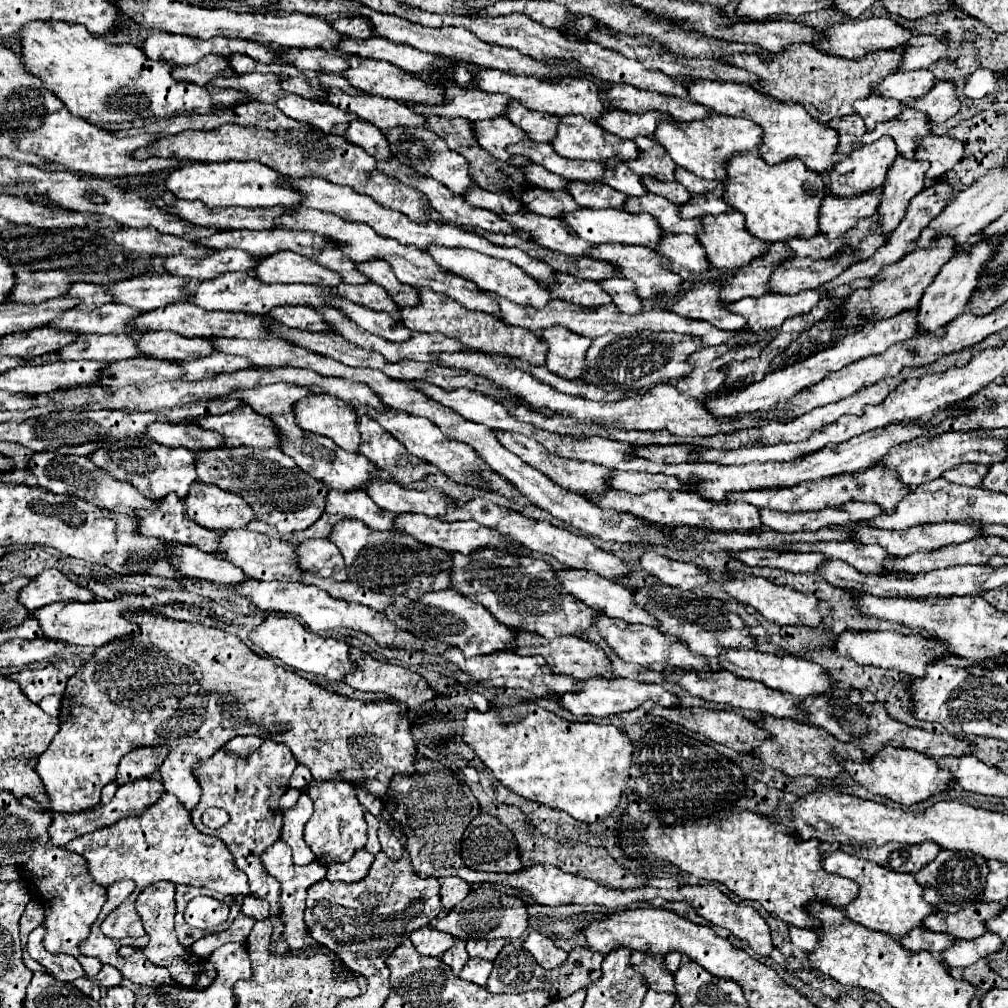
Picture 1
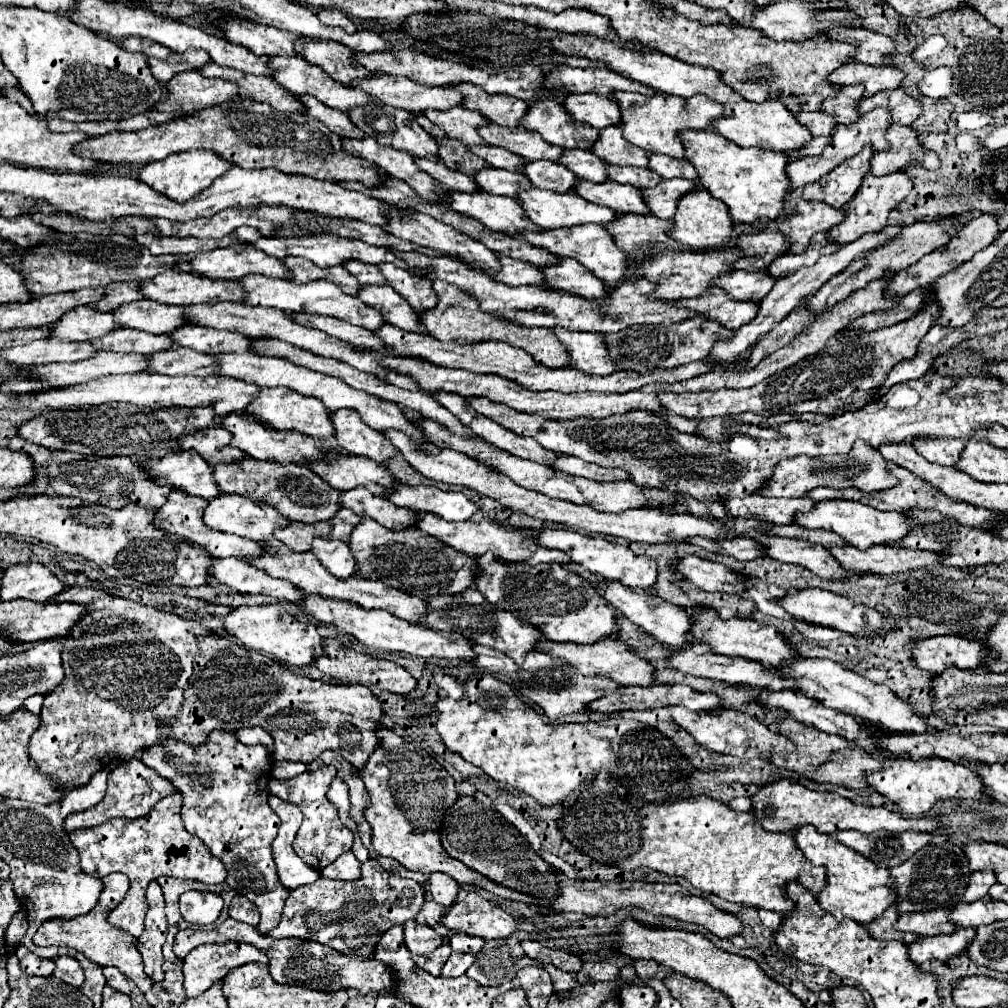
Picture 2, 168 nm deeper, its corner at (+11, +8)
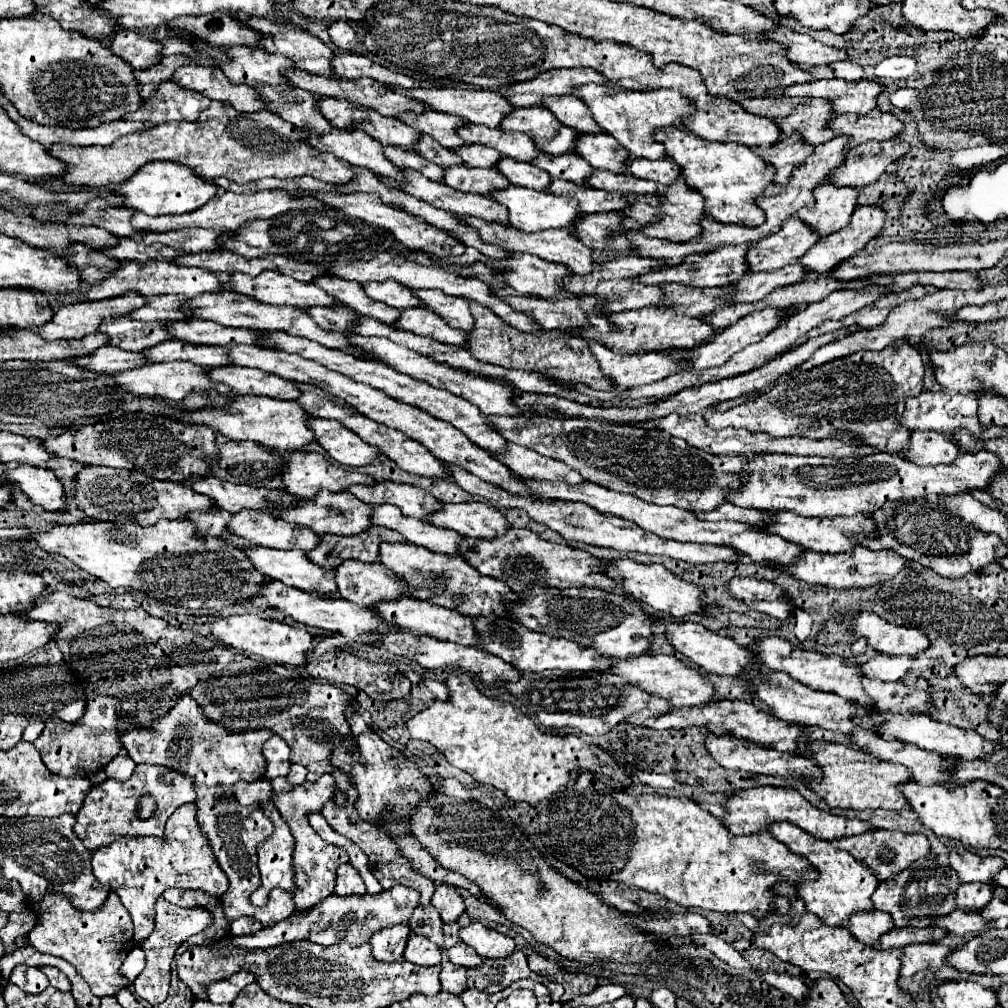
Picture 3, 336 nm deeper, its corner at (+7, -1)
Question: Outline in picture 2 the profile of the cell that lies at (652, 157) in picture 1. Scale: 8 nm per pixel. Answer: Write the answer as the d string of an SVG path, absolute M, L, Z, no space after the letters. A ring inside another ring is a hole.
M618 126L602 128L598 140L590 150L606 164L640 166L640 168L648 166L646 150L638 150L636 146L630 146L630 142L622 138L622 130L618 130Z

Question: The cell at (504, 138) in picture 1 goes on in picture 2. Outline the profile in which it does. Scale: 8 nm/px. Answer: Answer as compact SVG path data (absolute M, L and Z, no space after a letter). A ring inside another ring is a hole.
M454 106L446 112L438 112L438 110L424 110L422 112L432 124L440 126L448 138L456 138L462 144L470 146L470 144L482 144L482 138L478 136L476 128L488 124L486 118L482 118L482 114L478 114L476 110L466 110L464 106Z

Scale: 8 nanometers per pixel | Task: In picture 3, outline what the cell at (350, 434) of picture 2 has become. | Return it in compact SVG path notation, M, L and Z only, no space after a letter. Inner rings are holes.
M310 419L310 429L316 441L330 453L334 461L346 467L360 467L372 463L380 451L362 441L354 431L332 419Z

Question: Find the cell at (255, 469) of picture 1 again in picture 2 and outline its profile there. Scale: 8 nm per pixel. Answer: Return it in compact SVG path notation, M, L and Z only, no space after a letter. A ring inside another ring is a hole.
M250 458L242 460L238 466L214 466L214 476L226 494L238 494L264 502L280 514L286 514L290 520L314 524L334 518L342 508L340 492L328 486L308 466L274 466L274 462L254 462L254 458Z

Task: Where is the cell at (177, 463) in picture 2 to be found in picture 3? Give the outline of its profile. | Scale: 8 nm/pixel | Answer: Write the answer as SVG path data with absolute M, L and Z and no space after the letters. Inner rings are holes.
M196 475L194 479L190 479L190 487L210 499L214 499L214 505L218 509L224 509L228 513L238 513L240 509L248 507L248 509L264 509L266 501L276 501L276 503L284 503L290 505L290 501L294 499L294 495L286 493L286 491L274 491L274 489L266 489L266 487L248 487L248 485L234 485L228 481L222 481L214 475L208 477L200 477Z

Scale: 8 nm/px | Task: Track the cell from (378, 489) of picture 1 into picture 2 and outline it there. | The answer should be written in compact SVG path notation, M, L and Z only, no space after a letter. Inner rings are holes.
M398 486L398 490L386 496L396 506L412 508L418 512L436 514L448 522L470 520L474 514L480 512L480 504L472 502L462 492L444 492L440 488L430 486Z

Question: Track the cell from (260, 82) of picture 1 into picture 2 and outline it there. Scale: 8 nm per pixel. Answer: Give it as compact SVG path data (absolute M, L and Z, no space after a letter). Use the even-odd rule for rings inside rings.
M198 70L176 74L170 82L166 82L166 88L168 98L156 102L154 110L192 114L238 96L232 82L222 82L222 78L204 78Z

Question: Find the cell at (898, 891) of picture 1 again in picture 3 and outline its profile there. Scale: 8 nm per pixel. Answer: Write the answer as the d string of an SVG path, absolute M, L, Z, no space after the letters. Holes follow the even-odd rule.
M774 823L768 829L778 841L786 843L790 851L804 855L810 865L814 869L820 871L820 879L818 881L802 881L798 885L798 895L806 901L806 909L814 915L818 915L826 925L832 927L846 927L850 923L850 915L854 913L862 913L862 911L872 911L872 893L878 887L878 879L876 875L866 869L866 865L858 863L850 853L838 849L834 843L830 841L820 841L814 839L812 835L808 835L806 831L802 831L800 827L792 825L792 823Z

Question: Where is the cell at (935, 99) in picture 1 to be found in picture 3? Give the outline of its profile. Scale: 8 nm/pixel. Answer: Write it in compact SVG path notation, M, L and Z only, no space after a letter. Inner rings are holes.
M872 109L866 115L838 115L830 119L830 127L850 135L850 147L866 141L896 139L904 131L904 123L894 113L882 113L880 109Z

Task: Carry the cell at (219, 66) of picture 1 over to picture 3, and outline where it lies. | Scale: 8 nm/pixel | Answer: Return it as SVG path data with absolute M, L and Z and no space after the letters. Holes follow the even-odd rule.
M168 55L166 59L162 59L158 65L148 67L148 69L140 69L134 71L134 77L140 85L140 95L142 99L148 99L150 95L154 95L154 91L158 89L160 83L170 81L174 71L182 65L190 65L190 57L188 55Z

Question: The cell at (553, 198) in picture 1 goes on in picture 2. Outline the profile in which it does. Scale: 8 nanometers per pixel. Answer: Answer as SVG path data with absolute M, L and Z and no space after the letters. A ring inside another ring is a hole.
M482 168L478 174L474 174L474 182L480 190L488 194L500 194L516 198L518 190L524 190L526 186L532 186L530 180L524 174L510 172L510 170L498 170L498 168Z

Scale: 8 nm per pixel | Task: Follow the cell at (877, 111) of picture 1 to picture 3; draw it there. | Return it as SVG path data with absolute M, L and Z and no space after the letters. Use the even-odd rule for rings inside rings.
M810 99L810 103L798 107L790 117L780 119L778 127L782 129L782 139L792 135L792 131L798 131L806 143L818 145L838 137L838 131L830 131L830 127L826 127L832 117L834 115L830 115L830 103L826 103L826 99Z

